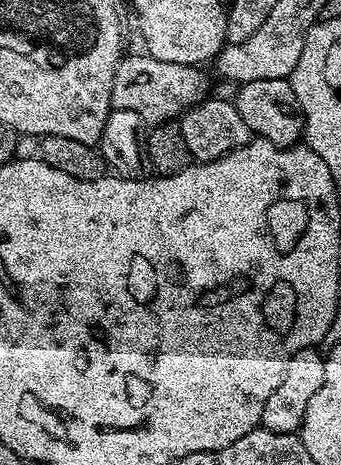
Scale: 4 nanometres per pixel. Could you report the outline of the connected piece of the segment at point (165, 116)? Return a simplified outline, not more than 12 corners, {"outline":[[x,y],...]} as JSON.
{"outline":[[126,55],[113,108],[176,121],[210,95],[204,67]]}

